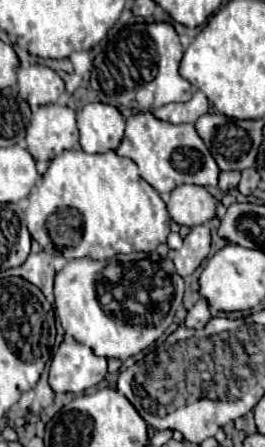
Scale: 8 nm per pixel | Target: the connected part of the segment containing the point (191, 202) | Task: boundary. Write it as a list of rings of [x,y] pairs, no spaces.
[[[182,185],[172,191],[168,201],[168,213],[178,225],[204,225],[216,213],[216,199],[204,187]]]

